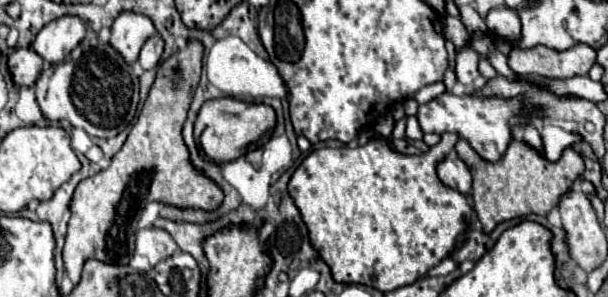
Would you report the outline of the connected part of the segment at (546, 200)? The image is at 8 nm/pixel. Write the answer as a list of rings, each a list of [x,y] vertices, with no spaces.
[[[466,140],[456,142],[456,152],[458,158],[472,172],[472,208],[486,234],[490,234],[496,228],[496,224],[504,220],[520,218],[526,214],[548,216],[550,210],[558,206],[560,198],[570,192],[572,184],[584,172],[582,156],[572,148],[566,148],[558,162],[548,162],[536,150],[516,140],[508,146],[506,156],[498,164],[482,160]]]

